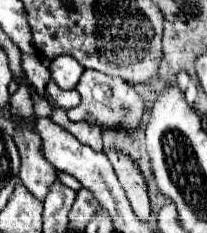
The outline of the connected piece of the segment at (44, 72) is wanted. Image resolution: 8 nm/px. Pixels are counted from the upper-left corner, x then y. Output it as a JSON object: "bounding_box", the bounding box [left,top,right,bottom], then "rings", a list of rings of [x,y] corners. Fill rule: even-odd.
{"bounding_box":[22,56,50,98],"rings":[[[22,56],[22,68],[24,68],[32,88],[38,92],[40,98],[44,98],[44,88],[46,88],[48,80],[50,80],[48,68],[36,56]]]}

